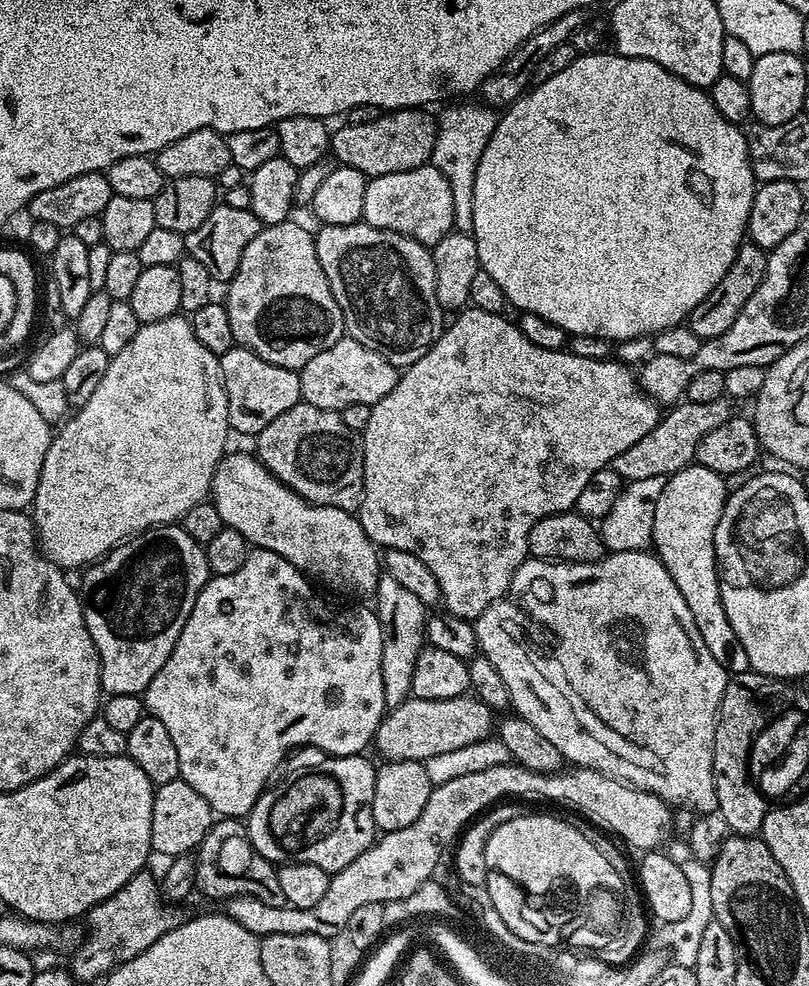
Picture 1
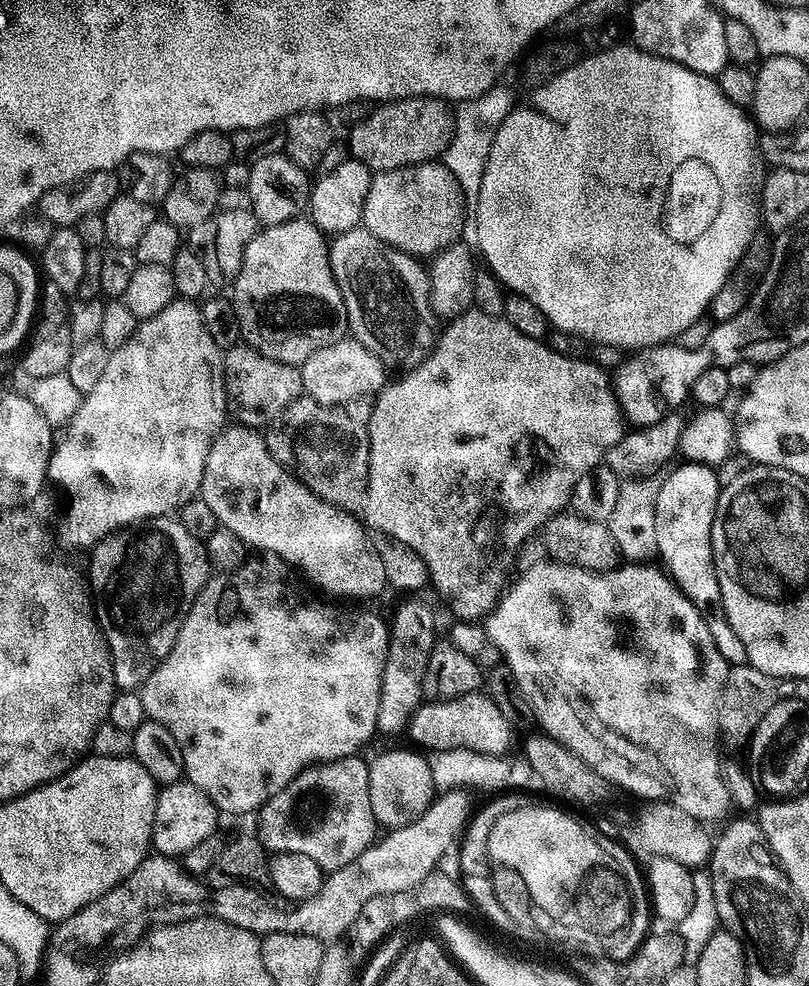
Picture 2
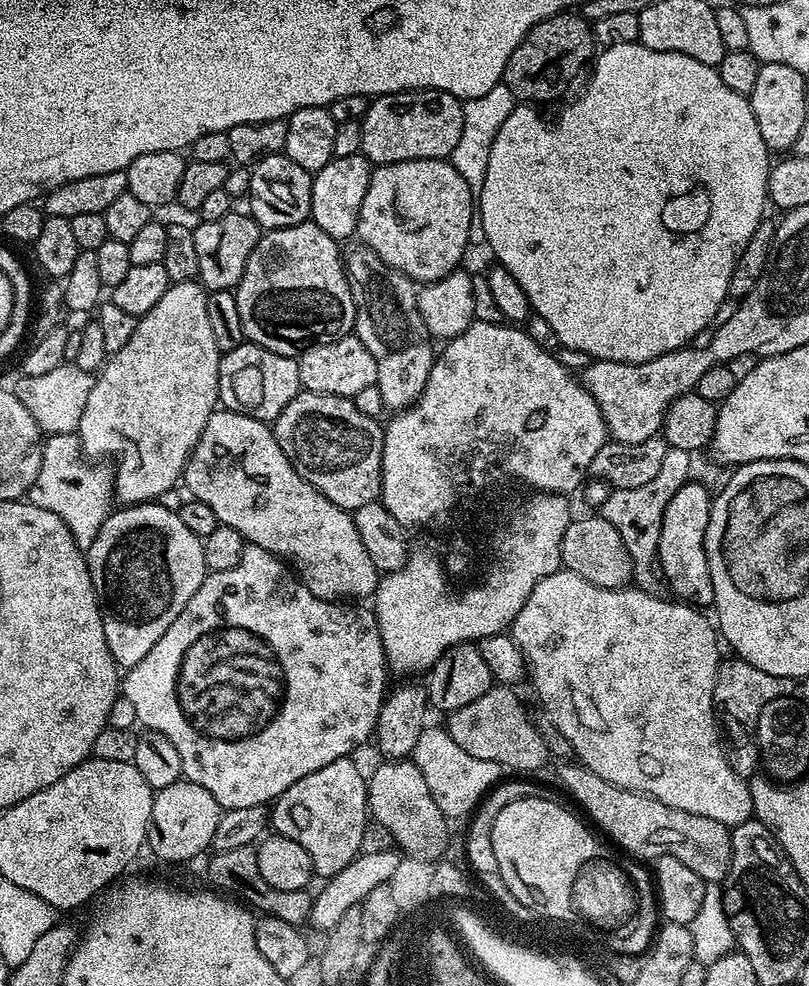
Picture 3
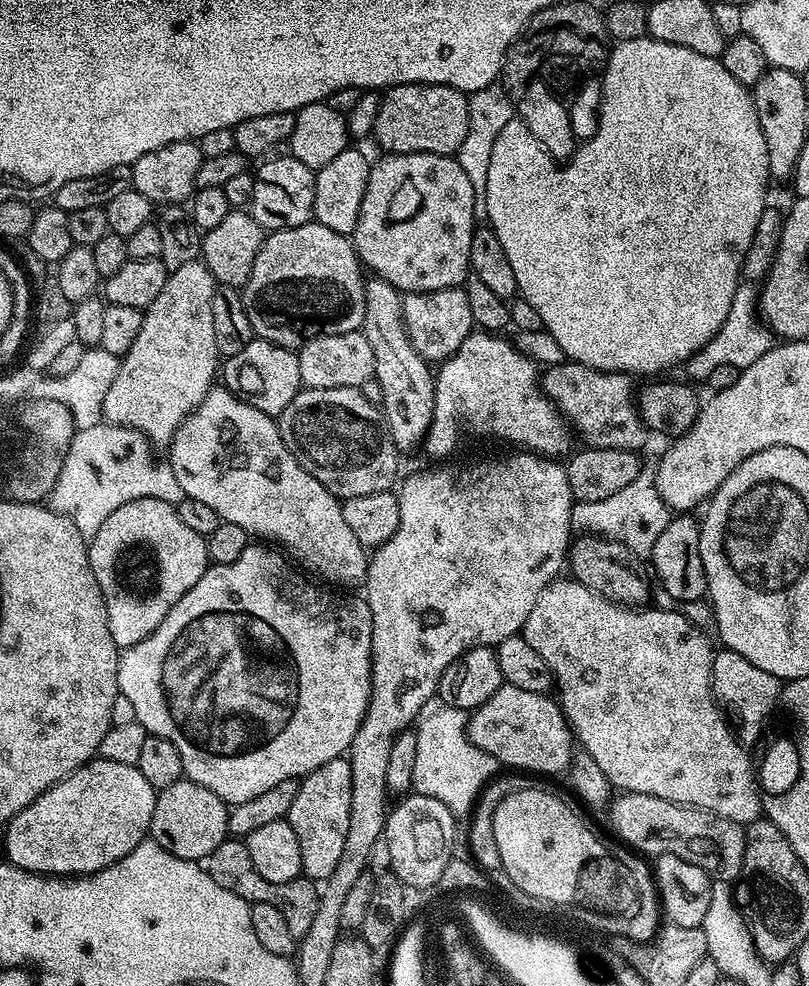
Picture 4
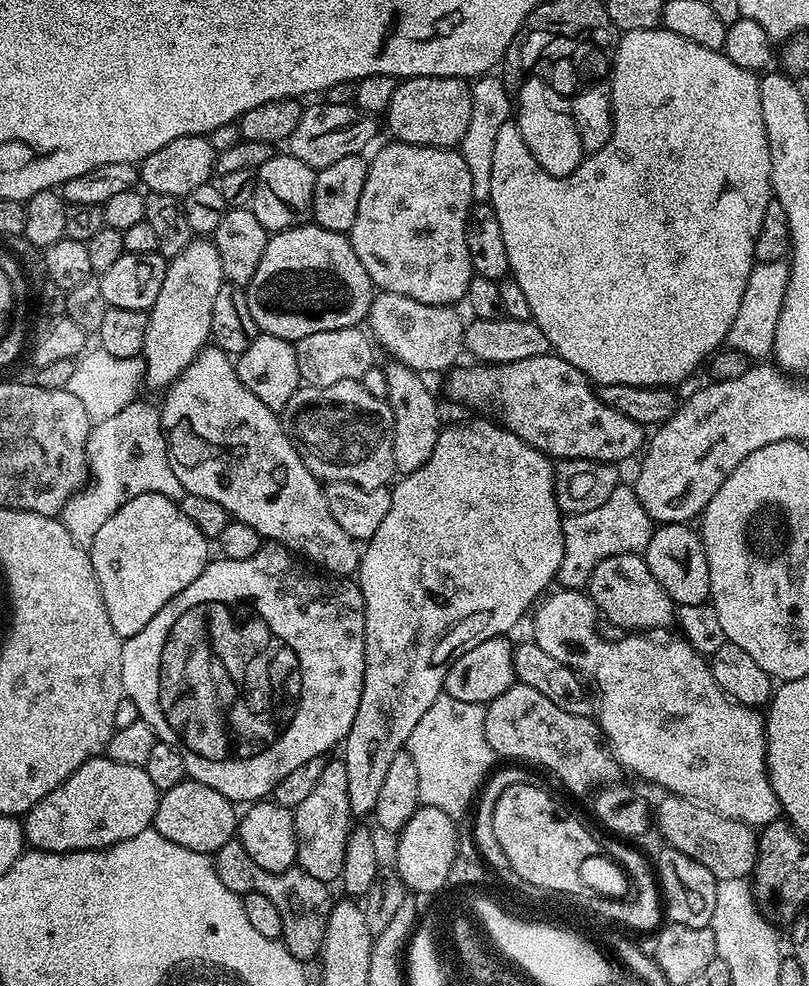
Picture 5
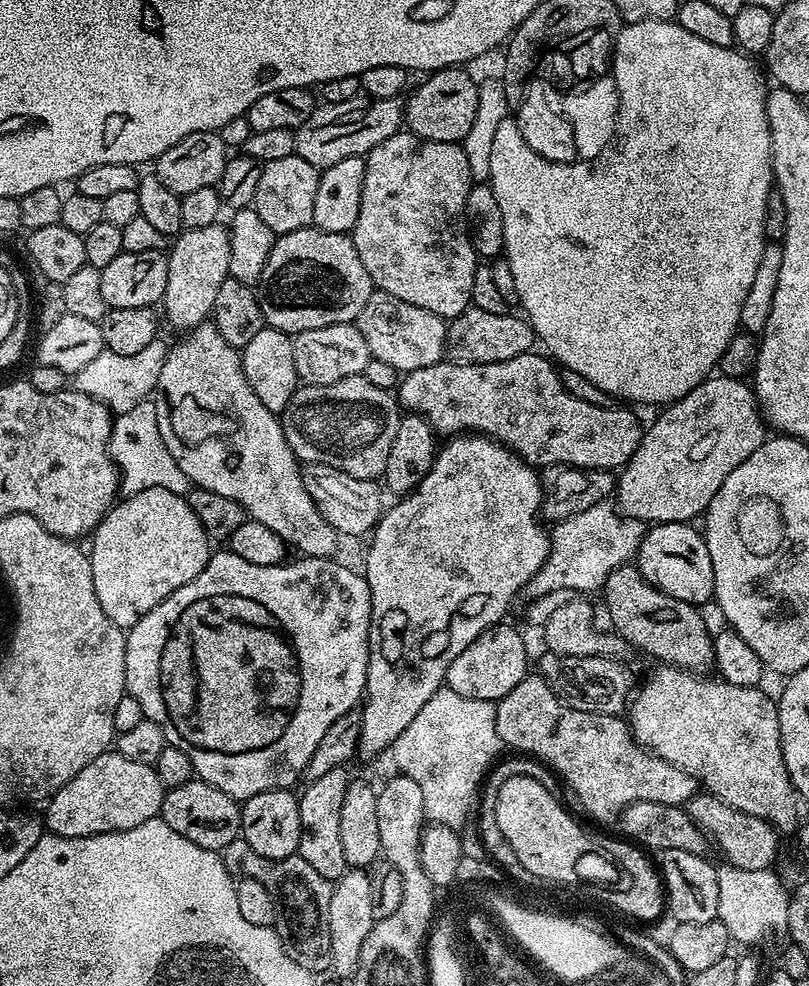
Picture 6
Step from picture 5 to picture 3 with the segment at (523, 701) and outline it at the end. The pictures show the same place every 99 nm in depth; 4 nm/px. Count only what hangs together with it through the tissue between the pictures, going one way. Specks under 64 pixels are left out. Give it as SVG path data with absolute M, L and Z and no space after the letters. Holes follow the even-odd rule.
M494 686L482 694L482 698L470 702L470 706L462 706L458 710L447 713L446 730L466 754L474 754L474 758L482 758L486 762L494 762L501 769L513 768L516 774L536 774L544 763L550 760L549 745L544 745L538 729L532 725L524 704L515 696L508 686Z

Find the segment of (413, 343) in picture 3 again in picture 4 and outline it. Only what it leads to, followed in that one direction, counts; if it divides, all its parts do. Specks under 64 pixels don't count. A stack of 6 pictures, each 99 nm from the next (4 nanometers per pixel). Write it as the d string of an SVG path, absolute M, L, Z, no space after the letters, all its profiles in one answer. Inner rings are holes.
M368 278L364 281L364 297L366 310L362 331L366 342L370 342L370 350L374 350L375 378L382 386L380 408L394 438L396 451L407 454L411 448L419 449L423 445L428 427L432 425L436 378L433 369L428 369L431 368L429 361L424 360L410 342L402 318L400 289L385 280Z

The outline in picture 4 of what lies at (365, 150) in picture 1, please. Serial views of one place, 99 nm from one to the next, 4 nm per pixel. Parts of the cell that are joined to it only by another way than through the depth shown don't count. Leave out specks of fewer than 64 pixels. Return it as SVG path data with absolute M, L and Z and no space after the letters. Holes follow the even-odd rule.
M395 84L387 89L380 97L378 118L374 122L371 139L385 153L425 152L439 156L455 156L466 139L466 126L470 126L470 110L468 109L468 96L459 92L451 84Z

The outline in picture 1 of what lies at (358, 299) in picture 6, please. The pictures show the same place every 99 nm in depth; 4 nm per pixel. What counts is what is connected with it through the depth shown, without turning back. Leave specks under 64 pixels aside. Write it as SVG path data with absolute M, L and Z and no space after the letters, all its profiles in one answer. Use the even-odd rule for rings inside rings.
M289 218L280 224L261 227L254 242L246 246L234 278L227 281L226 307L230 314L230 330L234 330L239 347L251 348L262 358L274 362L274 366L299 370L310 362L310 358L314 358L314 354L322 354L322 350L334 346L334 342L345 339L346 333L342 310L338 302L334 302L326 274L322 274L322 262L318 262L315 235L294 221Z

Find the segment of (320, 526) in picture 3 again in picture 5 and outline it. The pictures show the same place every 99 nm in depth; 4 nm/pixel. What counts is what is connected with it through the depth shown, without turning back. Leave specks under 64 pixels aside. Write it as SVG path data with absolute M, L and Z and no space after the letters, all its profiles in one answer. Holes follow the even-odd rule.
M205 346L163 396L164 405L160 404L158 408L161 426L168 442L174 473L187 495L218 502L231 519L254 526L265 541L282 544L305 561L313 560L308 562L325 573L348 578L359 569L361 549L357 541L346 534L338 522L334 522L334 514L330 514L326 502L325 485L310 474L306 462L302 462L298 450L294 450L284 432L281 417L272 412L270 406L258 402L258 397L242 386L233 357L221 348Z

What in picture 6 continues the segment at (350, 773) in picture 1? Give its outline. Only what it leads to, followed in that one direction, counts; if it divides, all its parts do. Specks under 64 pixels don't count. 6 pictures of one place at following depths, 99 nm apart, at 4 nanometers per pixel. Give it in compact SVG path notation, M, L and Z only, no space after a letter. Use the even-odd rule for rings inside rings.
M344 766L329 770L317 781L307 783L305 792L299 793L302 830L300 831L298 854L302 858L306 858L306 862L310 862L310 867L318 870L318 874L322 874L322 878L333 882L349 871L346 854L342 850L341 837L342 801L346 798L346 790L350 783L348 770Z

